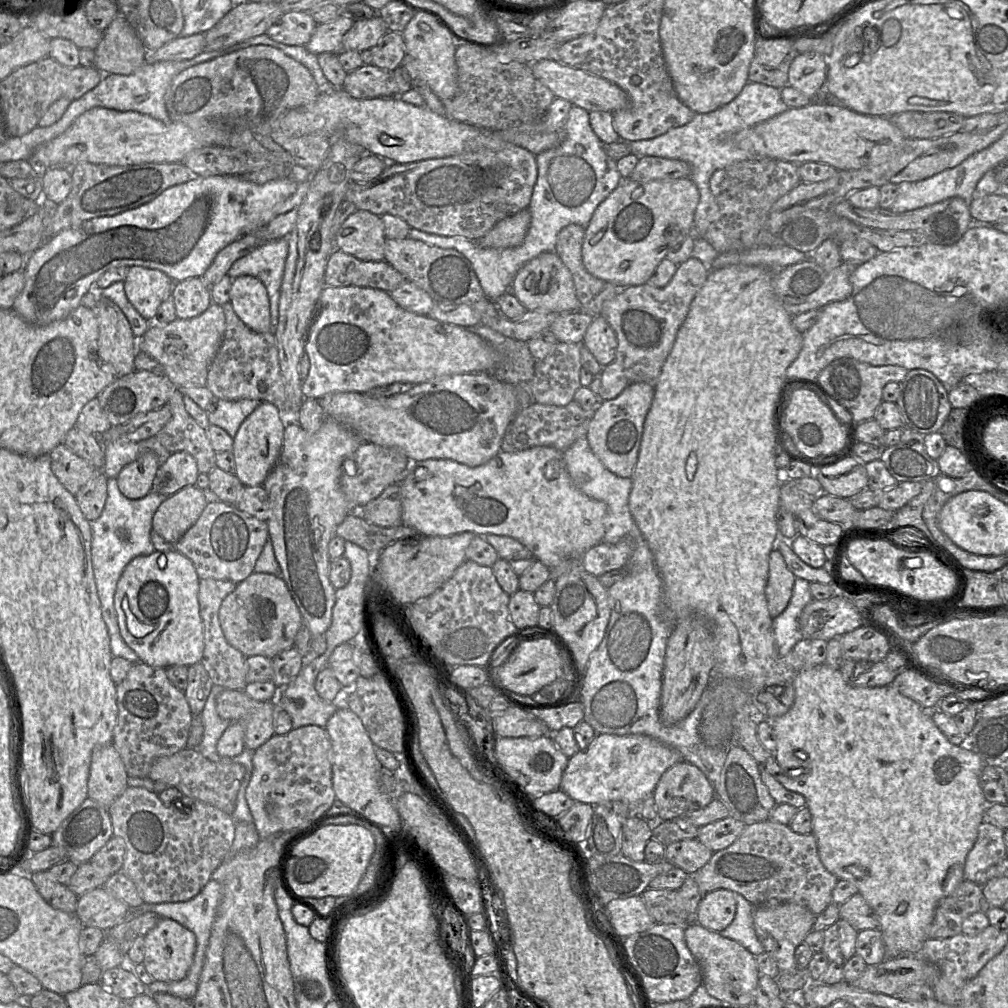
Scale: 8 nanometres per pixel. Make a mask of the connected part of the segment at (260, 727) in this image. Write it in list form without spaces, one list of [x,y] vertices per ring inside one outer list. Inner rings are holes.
[[[223,689],[216,700],[218,715],[230,722],[239,722],[245,728],[245,748],[256,750],[259,746],[269,740],[274,734],[274,714],[276,702],[258,701],[246,694],[244,690]]]

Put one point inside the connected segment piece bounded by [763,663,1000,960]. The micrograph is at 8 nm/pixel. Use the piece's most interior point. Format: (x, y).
(896, 807)

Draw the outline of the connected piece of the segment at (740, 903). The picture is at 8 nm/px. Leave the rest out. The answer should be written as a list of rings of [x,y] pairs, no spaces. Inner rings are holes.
[[[734,893],[736,900],[736,914],[732,923],[724,930],[718,932],[722,937],[732,939],[742,945],[754,956],[764,952],[753,925],[754,906],[742,895]]]

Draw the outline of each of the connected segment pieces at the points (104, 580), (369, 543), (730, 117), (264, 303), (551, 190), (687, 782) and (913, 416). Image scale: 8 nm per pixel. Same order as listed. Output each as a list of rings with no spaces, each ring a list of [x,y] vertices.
[[[116,478],[107,480],[107,500],[102,514],[91,522],[92,528],[92,568],[101,603],[103,620],[110,637],[113,657],[122,657],[132,663],[140,662],[138,655],[123,640],[115,610],[115,592],[118,581],[126,565],[137,556],[150,555],[155,551],[151,541],[152,519],[160,504],[169,496],[151,490],[141,499],[128,499],[117,484]]]
[[[351,512],[338,525],[335,536],[364,548],[377,556],[388,545],[420,533],[409,526],[400,524],[394,527],[381,527],[367,521],[359,512]]]
[[[748,81],[736,98],[715,111],[696,114],[692,121],[682,127],[671,129],[653,139],[630,141],[628,145],[632,154],[637,157],[662,157],[682,160],[690,164],[692,168],[690,178],[700,193],[700,200],[695,211],[693,234],[705,239],[709,225],[716,219],[718,213],[718,206],[710,189],[713,173],[738,161],[761,158],[737,147],[730,137],[788,109],[789,107],[782,100],[780,89]]]
[[[250,275],[234,278],[230,303],[237,316],[251,330],[258,333],[272,331],[267,290],[258,278]]]
[[[573,106],[562,129],[563,140],[549,150],[536,155],[538,177],[528,209],[531,213],[531,223],[523,243],[511,248],[485,248],[463,236],[442,236],[430,234],[411,228],[408,237],[422,241],[428,245],[443,249],[455,249],[463,254],[472,264],[485,295],[497,301],[504,293],[510,290],[515,275],[527,262],[543,252],[555,251],[559,232],[569,224],[578,224],[586,227],[597,207],[615,190],[624,180],[617,168],[617,162],[606,153],[605,144],[593,131],[590,124],[589,112],[578,106]]]
[[[683,760],[662,774],[653,797],[658,819],[669,821],[706,807],[715,791],[700,769]]]
[[[926,370],[908,371],[901,382],[900,395],[896,401],[904,427],[923,435],[939,432],[953,409],[949,402],[949,390]]]

